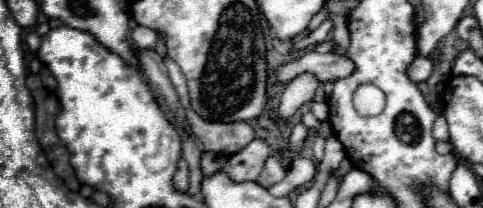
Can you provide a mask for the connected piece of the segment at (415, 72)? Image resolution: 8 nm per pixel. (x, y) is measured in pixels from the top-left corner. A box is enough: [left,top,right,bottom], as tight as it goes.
[406,55,434,83]

